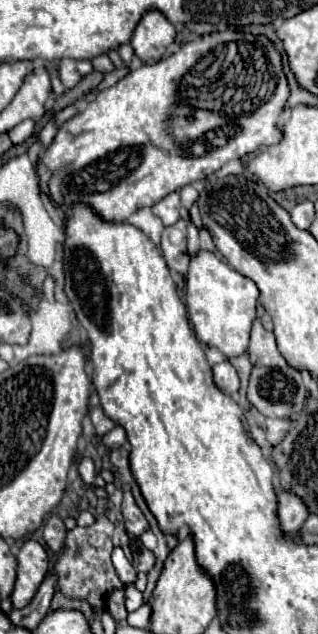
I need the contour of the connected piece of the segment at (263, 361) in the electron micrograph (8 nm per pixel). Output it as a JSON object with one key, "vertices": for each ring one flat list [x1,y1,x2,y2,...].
{"vertices":[[260,315,256,317,250,333,250,347,248,347,250,363,252,365,266,365,266,367,282,367,286,361,276,347,274,333,266,331,260,323]]}

